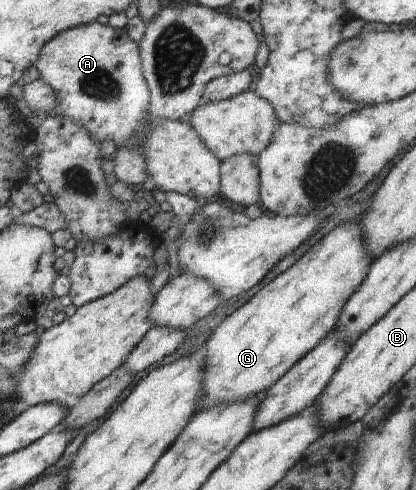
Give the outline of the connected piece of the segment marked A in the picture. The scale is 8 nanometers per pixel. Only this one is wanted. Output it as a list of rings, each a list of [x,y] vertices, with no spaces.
[[[98,22],[61,32],[55,39],[44,44],[35,67],[41,73],[41,80],[50,84],[59,97],[56,108],[52,108],[48,115],[68,116],[76,120],[76,124],[88,128],[96,141],[112,140],[116,151],[138,146],[146,158],[146,170],[159,192],[176,192],[202,202],[210,202],[221,194],[222,161],[200,140],[199,133],[189,122],[150,118],[151,89],[143,73],[140,48],[126,28],[116,29]]]

